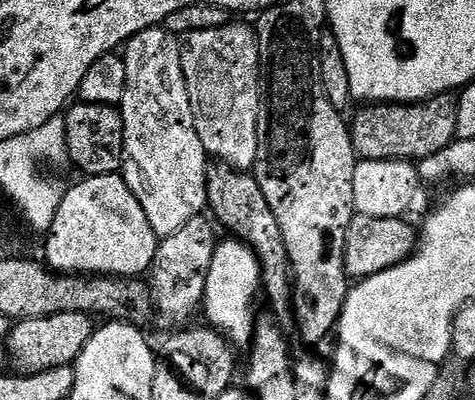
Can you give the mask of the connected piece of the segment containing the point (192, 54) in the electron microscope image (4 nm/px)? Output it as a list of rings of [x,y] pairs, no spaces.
[[[232,22],[214,28],[213,30],[193,30],[188,36],[182,37],[179,45],[181,50],[181,70],[185,74],[185,86],[189,90],[189,102],[193,106],[193,118],[197,126],[197,134],[201,138],[201,146],[205,146],[208,157],[212,161],[218,162],[220,165],[233,168],[236,170],[251,170],[255,167],[255,159],[257,158],[257,118],[259,117],[259,94],[261,85],[259,83],[259,38],[254,27],[251,28],[247,24],[238,24]]]

